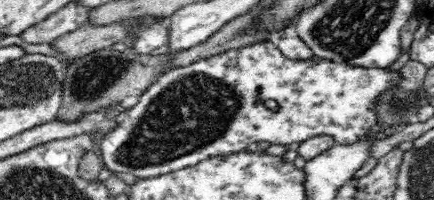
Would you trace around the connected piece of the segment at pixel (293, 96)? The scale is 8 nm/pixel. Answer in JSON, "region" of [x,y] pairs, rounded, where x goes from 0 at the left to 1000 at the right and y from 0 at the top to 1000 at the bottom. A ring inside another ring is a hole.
{"region":[[[624,205],[615,215],[592,215],[578,235],[560,235],[551,255],[532,245],[514,275],[486,280],[477,295],[459,295],[449,315],[433,320],[431,335],[403,335],[394,355],[376,365],[357,415],[341,435],[323,480],[320,515],[304,540],[297,540],[283,575],[270,585],[272,625],[265,655],[256,655],[242,695],[233,695],[228,715],[230,785],[240,805],[240,830],[258,860],[302,865],[318,895],[353,895],[376,875],[387,875],[399,855],[415,855],[431,835],[447,835],[465,815],[465,805],[516,780],[551,770],[551,755],[565,755],[569,725],[578,715],[597,715],[597,705],[615,705],[624,725],[671,725],[671,715],[703,715],[707,695],[721,685],[740,685],[753,675],[770,695],[770,710],[781,725],[809,725],[832,705],[850,635],[866,615],[869,575],[857,545],[862,495],[889,450],[901,420],[919,415],[919,370],[915,360],[896,360],[885,345],[846,345],[841,335],[813,335],[797,315],[767,315],[751,295],[721,285],[698,305],[671,305],[661,295]],[[611,505],[638,510],[638,545],[622,545],[611,520]]]}

